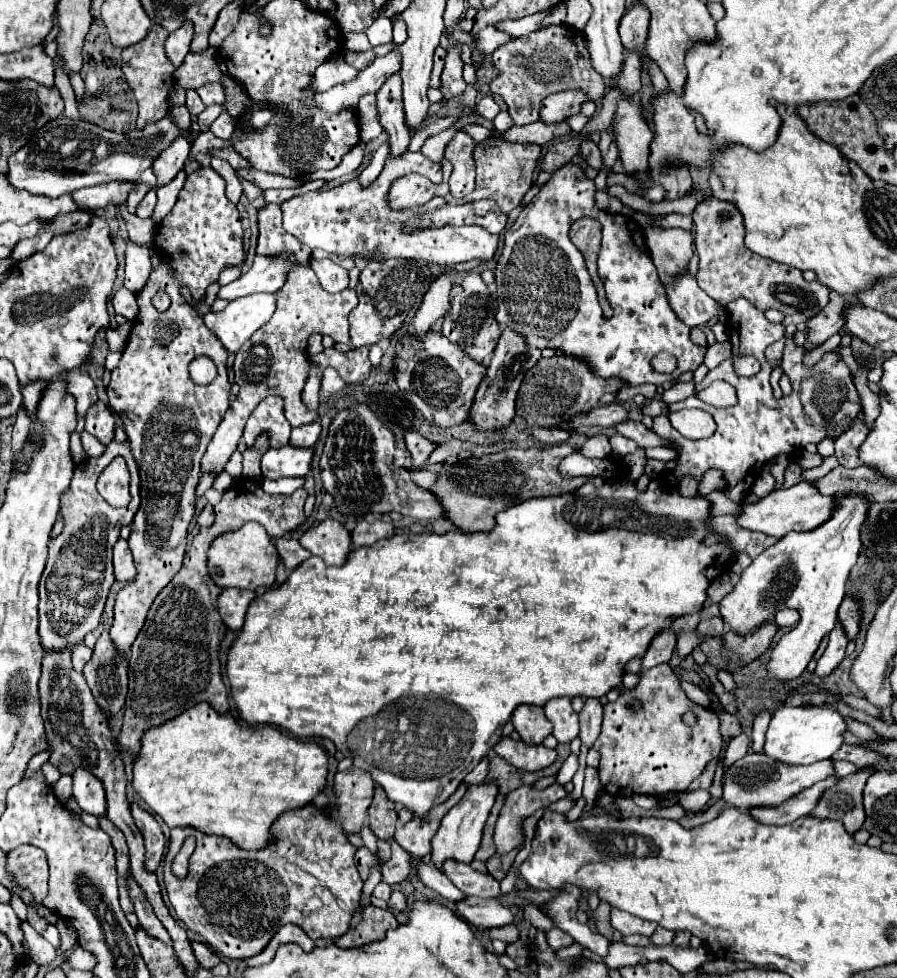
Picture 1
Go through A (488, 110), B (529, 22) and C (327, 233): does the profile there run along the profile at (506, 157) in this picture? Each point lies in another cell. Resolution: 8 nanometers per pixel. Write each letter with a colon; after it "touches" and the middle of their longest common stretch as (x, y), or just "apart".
A: apart
B: apart
C: touches (442, 174)

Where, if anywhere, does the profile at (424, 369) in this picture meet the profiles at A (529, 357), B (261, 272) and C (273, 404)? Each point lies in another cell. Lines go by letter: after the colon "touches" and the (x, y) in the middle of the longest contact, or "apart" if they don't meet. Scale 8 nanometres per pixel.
A: touches (476, 390)
B: apart
C: apart

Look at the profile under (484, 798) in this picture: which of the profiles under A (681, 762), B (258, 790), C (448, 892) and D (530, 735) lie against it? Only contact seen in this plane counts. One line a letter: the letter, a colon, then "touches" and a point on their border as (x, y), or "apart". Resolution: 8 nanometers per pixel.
A: apart
B: apart
C: touches (435, 867)
D: apart

